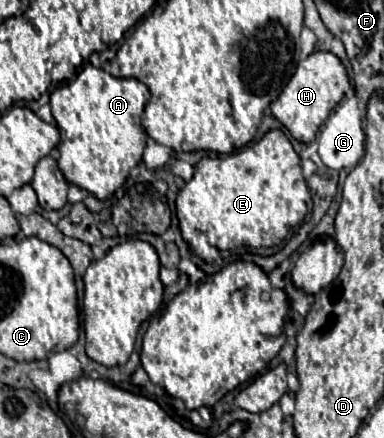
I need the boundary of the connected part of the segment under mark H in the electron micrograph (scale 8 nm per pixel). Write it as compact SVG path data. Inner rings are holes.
M316 50L308 58L298 62L294 76L290 78L282 94L270 104L270 110L274 118L278 118L296 140L312 142L316 138L320 124L328 118L330 110L344 98L348 88L350 88L348 74L340 58L332 52Z

